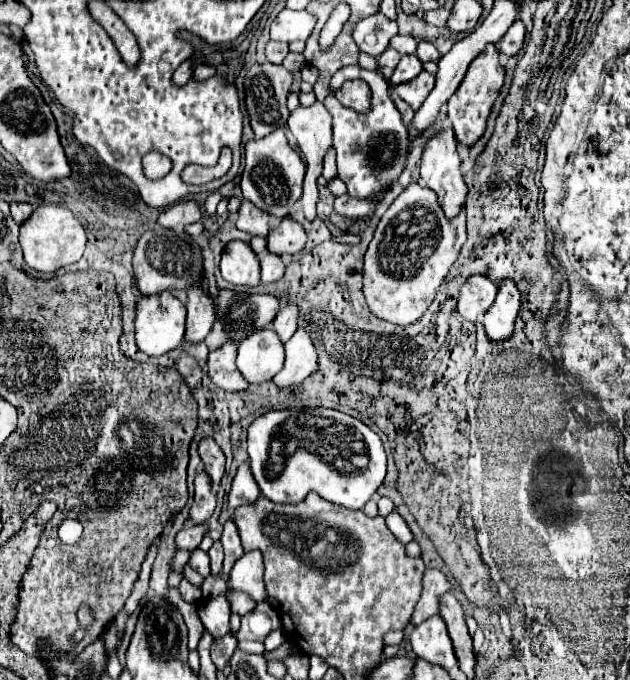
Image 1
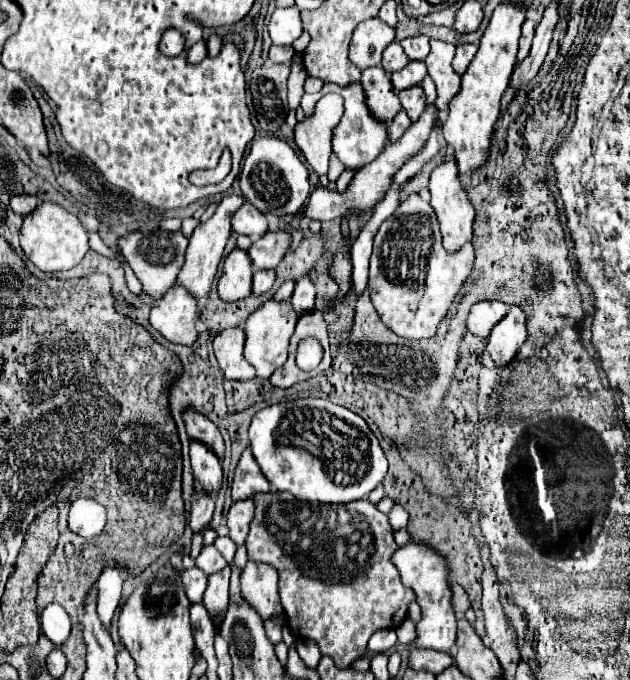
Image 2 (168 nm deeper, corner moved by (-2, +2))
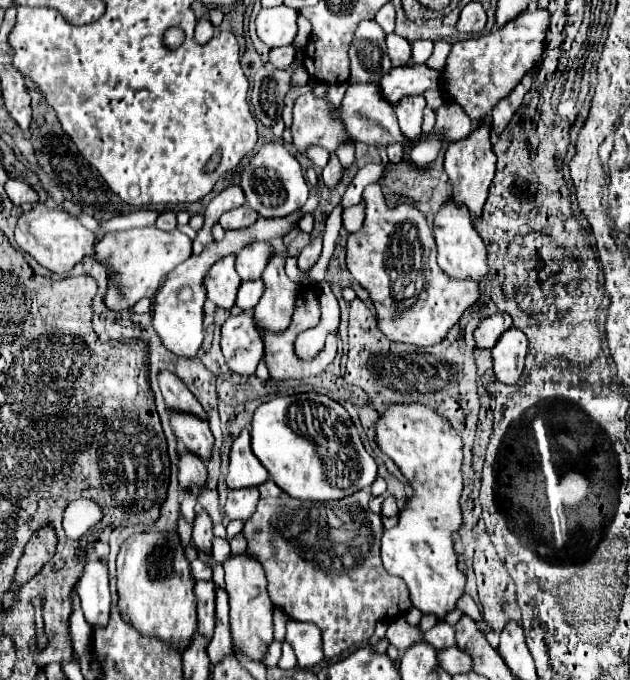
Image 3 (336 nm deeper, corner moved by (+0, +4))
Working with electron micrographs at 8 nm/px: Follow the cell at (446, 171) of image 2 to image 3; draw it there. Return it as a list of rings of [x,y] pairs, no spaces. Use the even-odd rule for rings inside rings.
[[[447,201],[435,215],[433,233],[437,241],[437,263],[451,279],[473,279],[479,283],[489,273],[487,249],[479,233],[473,229],[469,211],[465,211],[465,207],[457,207],[453,201]]]

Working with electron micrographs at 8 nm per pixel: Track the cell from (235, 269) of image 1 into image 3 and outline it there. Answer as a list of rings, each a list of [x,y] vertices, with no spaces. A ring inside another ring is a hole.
[[[235,255],[219,259],[205,275],[203,285],[207,291],[207,299],[211,299],[217,307],[231,309],[235,305],[237,287],[241,285],[241,277],[233,267]]]

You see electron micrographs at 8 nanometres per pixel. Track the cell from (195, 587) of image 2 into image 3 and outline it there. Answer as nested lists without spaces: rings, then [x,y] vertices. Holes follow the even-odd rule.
[[[201,559],[191,561],[191,571],[193,571],[195,581],[209,581],[211,579],[211,567]]]

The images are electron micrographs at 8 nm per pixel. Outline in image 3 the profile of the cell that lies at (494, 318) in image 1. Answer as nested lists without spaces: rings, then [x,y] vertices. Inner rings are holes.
[[[509,329],[493,347],[495,379],[505,385],[519,383],[525,367],[527,337],[519,329]]]

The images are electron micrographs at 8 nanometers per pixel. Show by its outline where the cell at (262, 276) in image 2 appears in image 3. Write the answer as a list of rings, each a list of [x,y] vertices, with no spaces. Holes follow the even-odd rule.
[[[257,279],[257,281],[243,281],[241,287],[239,287],[235,305],[237,305],[241,311],[253,309],[253,307],[259,303],[259,299],[261,299],[261,291],[263,291],[261,279]]]

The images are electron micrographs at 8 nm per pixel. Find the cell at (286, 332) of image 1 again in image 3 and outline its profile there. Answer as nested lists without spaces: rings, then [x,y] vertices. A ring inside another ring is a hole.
[[[317,235],[317,237],[313,237],[309,241],[309,245],[299,255],[299,267],[301,267],[301,271],[309,271],[315,265],[315,261],[321,255],[321,249],[323,249],[323,237]]]

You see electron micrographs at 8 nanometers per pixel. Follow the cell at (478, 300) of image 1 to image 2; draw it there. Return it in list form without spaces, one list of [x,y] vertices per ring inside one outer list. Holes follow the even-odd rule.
[[[479,301],[471,307],[471,313],[467,317],[467,329],[473,335],[479,337],[487,337],[491,331],[491,327],[495,325],[495,321],[499,321],[499,317],[503,317],[503,313],[507,313],[509,305],[501,303],[501,301]]]

